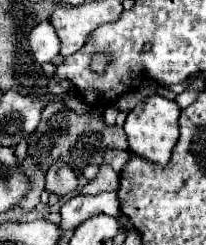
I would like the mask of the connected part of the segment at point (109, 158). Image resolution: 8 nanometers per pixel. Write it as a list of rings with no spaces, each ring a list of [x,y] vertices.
[[[107,150],[105,154],[105,164],[109,164],[115,172],[121,172],[127,162],[129,162],[129,150]]]

